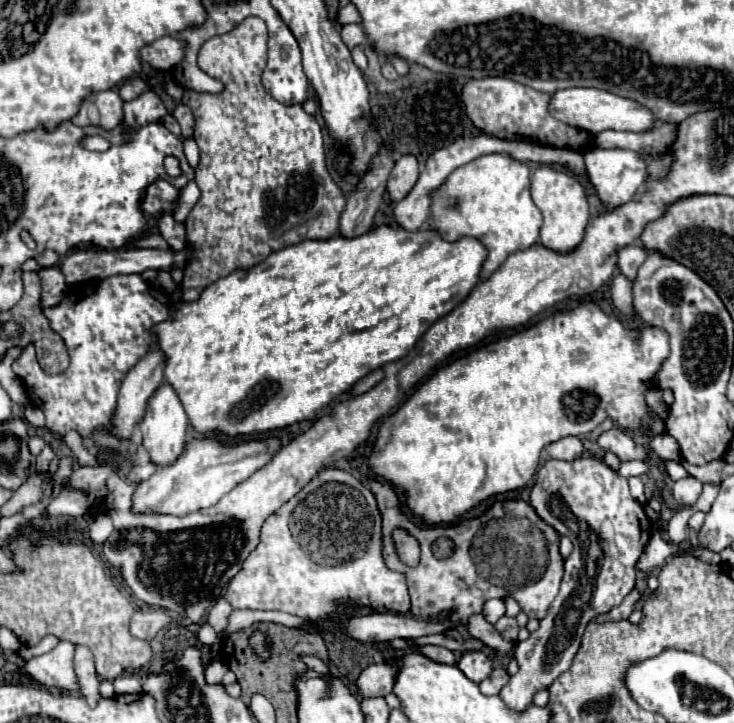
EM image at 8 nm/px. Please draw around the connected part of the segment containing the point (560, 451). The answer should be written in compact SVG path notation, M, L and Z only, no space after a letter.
M567 436L567 438L561 438L553 444L549 444L547 448L547 454L555 460L577 460L585 454L585 446L583 442L577 438L577 436Z

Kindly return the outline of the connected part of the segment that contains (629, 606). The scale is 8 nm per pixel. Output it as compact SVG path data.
M633 590L619 606L615 606L609 614L601 614L601 616L597 616L595 620L597 622L607 622L609 618L613 618L613 620L623 620L623 618L629 618L629 614L633 612L633 608L635 608L635 604L637 604L637 600L639 600L639 592L637 590Z

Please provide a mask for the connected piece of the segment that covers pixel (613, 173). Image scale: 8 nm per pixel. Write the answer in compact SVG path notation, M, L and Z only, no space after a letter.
M591 150L585 154L585 166L589 174L589 182L593 184L597 198L603 202L607 210L613 210L625 202L631 202L633 196L641 190L645 182L645 158L633 150Z

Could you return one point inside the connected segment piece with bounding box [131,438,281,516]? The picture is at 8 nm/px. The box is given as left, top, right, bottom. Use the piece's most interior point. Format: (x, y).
(207, 470)

